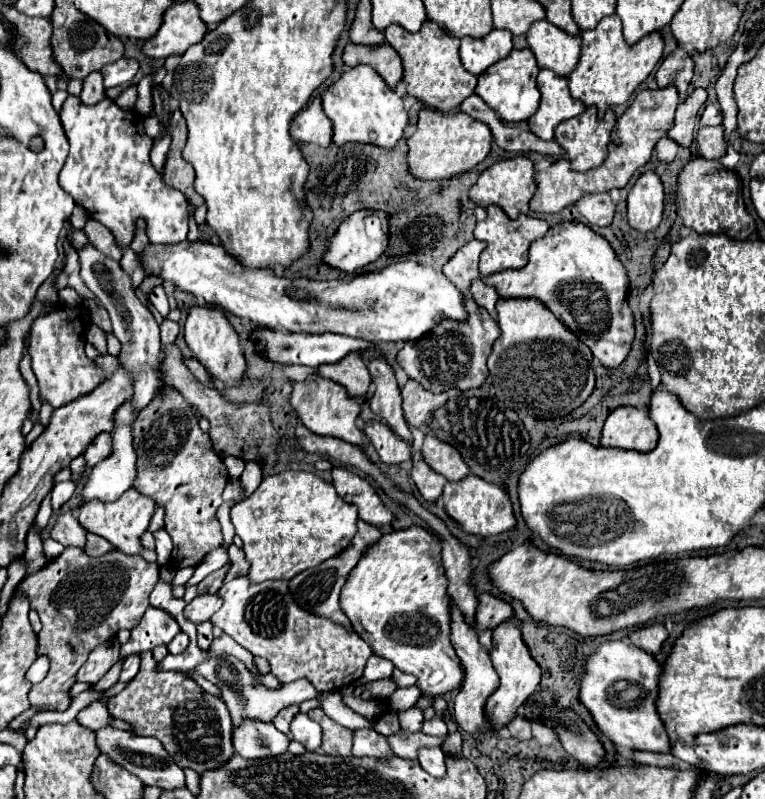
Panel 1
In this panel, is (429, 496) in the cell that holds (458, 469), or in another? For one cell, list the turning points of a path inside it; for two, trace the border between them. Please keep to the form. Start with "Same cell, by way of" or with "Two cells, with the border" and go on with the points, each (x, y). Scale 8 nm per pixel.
Two cells, with the border (421, 452), (422, 456), (424, 457), (424, 460), (430, 465), (430, 468), (438, 472), (438, 474), (442, 474), (442, 476), (445, 476), (449, 481)

